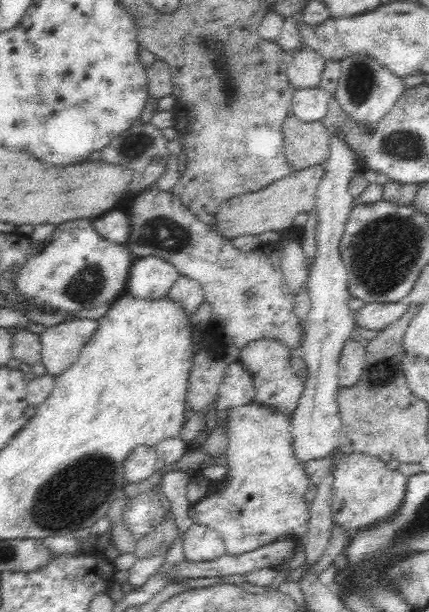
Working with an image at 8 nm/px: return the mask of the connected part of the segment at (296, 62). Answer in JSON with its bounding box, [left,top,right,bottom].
[287,48,326,89]

